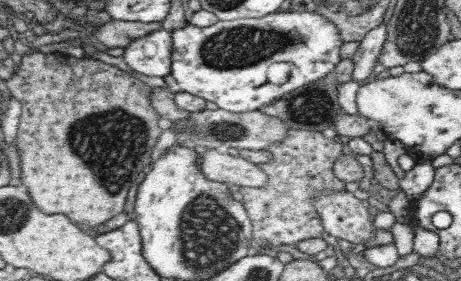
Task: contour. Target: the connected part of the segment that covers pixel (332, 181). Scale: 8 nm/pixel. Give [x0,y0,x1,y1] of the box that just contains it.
[240,129,345,251]

